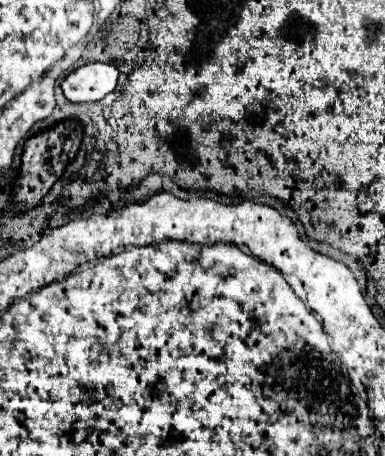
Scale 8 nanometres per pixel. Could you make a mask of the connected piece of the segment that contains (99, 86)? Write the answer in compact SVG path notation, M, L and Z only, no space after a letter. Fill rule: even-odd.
M86 63L62 81L62 91L72 103L100 101L116 89L118 75L120 71L114 63Z

